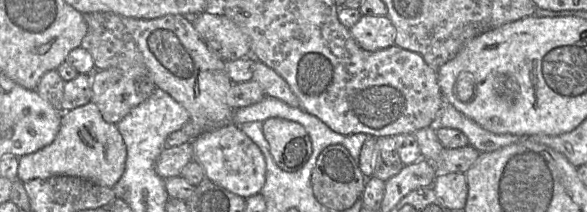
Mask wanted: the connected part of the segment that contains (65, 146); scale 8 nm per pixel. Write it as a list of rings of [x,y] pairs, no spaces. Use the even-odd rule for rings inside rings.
[[[92,101],[63,112],[54,141],[37,152],[19,158],[17,179],[28,182],[57,175],[74,176],[112,188],[126,168],[127,149],[116,124],[106,122]]]

